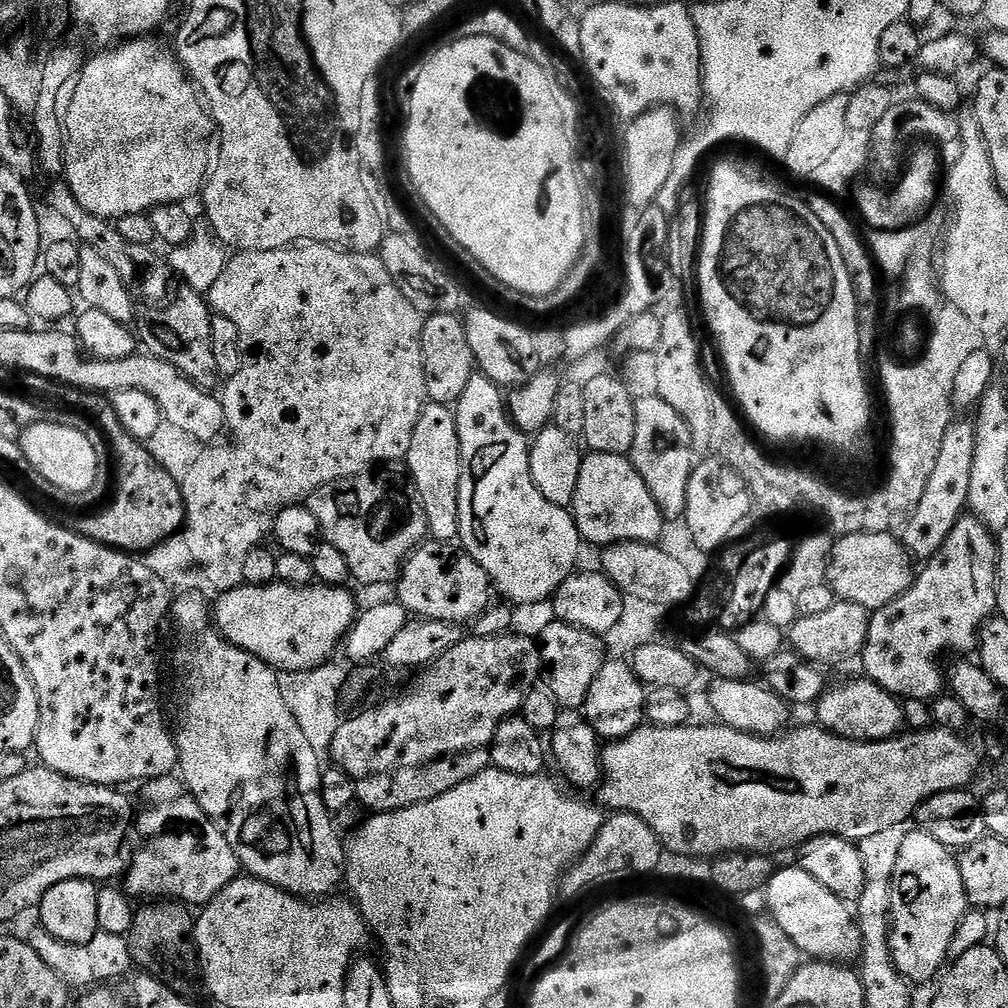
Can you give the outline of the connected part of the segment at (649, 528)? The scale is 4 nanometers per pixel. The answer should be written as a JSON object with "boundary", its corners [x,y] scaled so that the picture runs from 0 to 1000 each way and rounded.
{"boundary":[[[583,448],[575,457],[573,486],[569,486],[565,508],[569,513],[570,527],[572,524],[577,535],[584,536],[587,540],[595,540],[594,542],[621,538],[651,540],[661,523],[660,514],[653,506],[653,498],[645,494],[645,486],[641,486],[641,478],[637,478],[633,466],[627,461],[623,452]]]}

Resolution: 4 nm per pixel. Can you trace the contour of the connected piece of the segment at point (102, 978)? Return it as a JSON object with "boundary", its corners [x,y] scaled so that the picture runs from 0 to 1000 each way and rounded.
{"boundary":[[[36,919],[36,922],[28,927],[28,934],[31,940],[42,950],[42,954],[45,954],[46,958],[50,958],[56,966],[63,970],[63,975],[72,981],[83,980],[79,982],[85,982],[98,976],[110,975],[109,972],[123,967],[126,969],[133,958],[126,930],[119,928],[98,924],[88,936],[65,937],[46,925],[42,919]]]}

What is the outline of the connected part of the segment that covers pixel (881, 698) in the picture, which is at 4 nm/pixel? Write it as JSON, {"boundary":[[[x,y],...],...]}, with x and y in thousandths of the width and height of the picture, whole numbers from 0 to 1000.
{"boundary":[[[852,674],[818,686],[808,702],[813,721],[840,734],[883,734],[894,729],[899,722],[896,697],[866,675]]]}

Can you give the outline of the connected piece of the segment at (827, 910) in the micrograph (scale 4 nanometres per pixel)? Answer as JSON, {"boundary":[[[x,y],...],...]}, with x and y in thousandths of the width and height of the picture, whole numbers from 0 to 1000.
{"boundary":[[[792,859],[767,864],[766,873],[760,882],[762,901],[767,913],[780,923],[780,928],[792,938],[799,949],[810,954],[845,954],[854,947],[855,932],[853,919],[846,902],[832,893],[815,875],[808,875],[800,863]]]}

